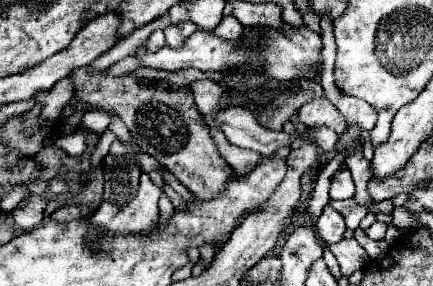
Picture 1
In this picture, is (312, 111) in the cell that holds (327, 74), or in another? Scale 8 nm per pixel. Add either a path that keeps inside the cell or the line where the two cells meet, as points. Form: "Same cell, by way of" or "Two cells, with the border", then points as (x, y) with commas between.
Two cells, with the border (324, 95), (343, 114), (348, 126)

